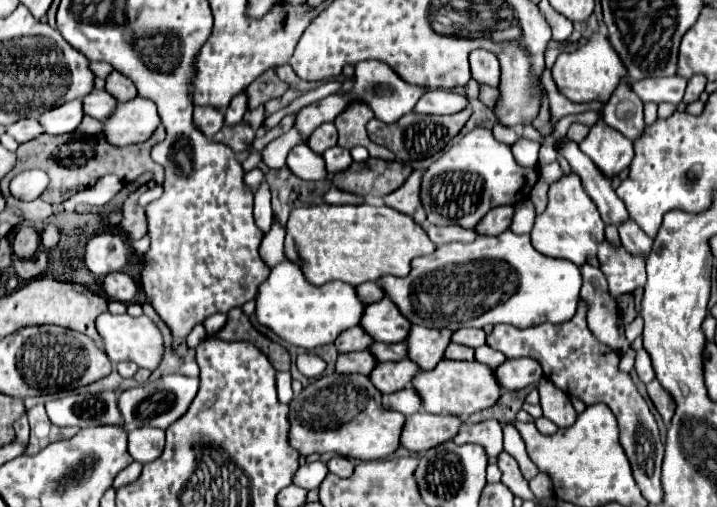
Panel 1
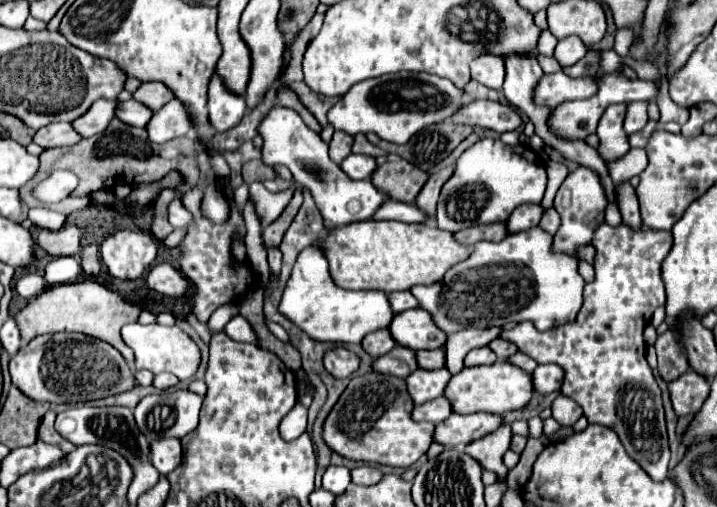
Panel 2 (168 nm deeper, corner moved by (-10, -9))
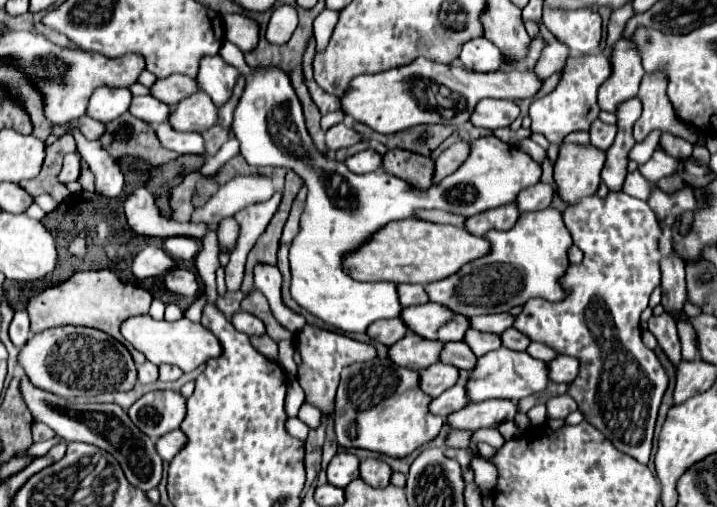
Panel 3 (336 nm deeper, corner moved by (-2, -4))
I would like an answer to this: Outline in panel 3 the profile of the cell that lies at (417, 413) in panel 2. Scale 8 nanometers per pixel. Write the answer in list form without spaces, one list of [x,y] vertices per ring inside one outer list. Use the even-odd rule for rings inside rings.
[[[458,382],[456,386],[448,388],[444,394],[440,394],[438,398],[434,398],[430,402],[430,412],[432,414],[440,414],[442,418],[450,416],[452,412],[456,410],[462,410],[464,406],[468,406],[470,400],[468,400],[468,392],[466,392],[466,386],[462,382]]]

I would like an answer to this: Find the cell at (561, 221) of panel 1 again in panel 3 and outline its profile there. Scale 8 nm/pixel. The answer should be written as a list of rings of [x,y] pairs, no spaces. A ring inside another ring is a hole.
[[[560,144],[554,164],[554,180],[566,204],[592,196],[598,190],[604,160],[606,152],[592,144]]]

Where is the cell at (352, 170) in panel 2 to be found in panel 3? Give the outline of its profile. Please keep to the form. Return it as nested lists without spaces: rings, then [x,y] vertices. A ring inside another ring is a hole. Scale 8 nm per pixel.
[[[368,148],[364,152],[358,152],[354,156],[350,156],[344,162],[352,172],[356,174],[366,174],[366,172],[376,172],[382,170],[382,154],[378,154],[374,148]]]

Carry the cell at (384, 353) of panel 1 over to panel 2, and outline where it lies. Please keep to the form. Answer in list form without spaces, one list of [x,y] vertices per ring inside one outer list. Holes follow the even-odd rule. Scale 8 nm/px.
[[[444,349],[416,351],[416,363],[420,369],[440,369],[444,367]]]

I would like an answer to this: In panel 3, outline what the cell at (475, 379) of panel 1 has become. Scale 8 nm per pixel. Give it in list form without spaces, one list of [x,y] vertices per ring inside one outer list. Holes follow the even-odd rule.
[[[500,348],[494,352],[488,352],[486,356],[478,358],[476,368],[472,370],[470,382],[466,384],[468,396],[472,402],[482,402],[482,400],[490,400],[490,398],[508,398],[518,402],[520,398],[530,396],[528,392],[540,392],[548,386],[550,378],[548,378],[548,364],[542,360],[532,358],[528,352],[518,352],[518,350],[510,350],[510,348]]]

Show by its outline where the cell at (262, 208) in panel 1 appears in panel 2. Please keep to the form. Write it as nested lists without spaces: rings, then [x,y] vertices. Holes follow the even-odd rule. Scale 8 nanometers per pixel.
[[[268,247],[268,263],[270,263],[270,271],[272,273],[280,273],[280,263],[282,263],[282,253],[278,247]]]

